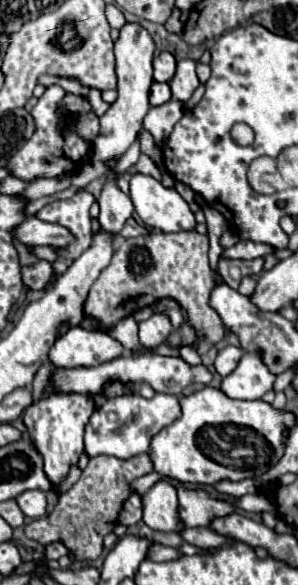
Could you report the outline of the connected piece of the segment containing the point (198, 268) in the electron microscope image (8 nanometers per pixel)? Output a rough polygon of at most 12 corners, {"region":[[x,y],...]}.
{"region":[[198,232],[126,238],[84,314],[108,332],[170,296],[198,330],[196,352],[222,340],[208,306],[214,272]]}

